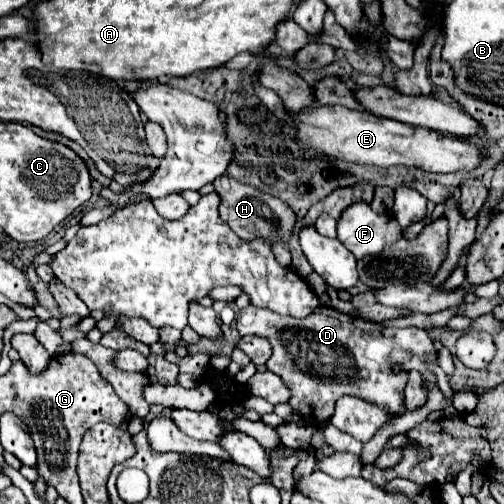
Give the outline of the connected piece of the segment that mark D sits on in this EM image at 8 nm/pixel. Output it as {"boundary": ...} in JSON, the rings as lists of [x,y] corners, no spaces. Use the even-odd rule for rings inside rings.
{"boundary":[[[248,306],[238,312],[236,318],[236,328],[240,336],[262,336],[270,342],[272,346],[272,356],[266,362],[266,368],[274,372],[276,376],[282,378],[282,382],[290,390],[290,400],[288,404],[300,414],[300,418],[312,426],[326,426],[326,422],[334,414],[334,404],[342,396],[354,396],[364,402],[370,402],[374,406],[380,406],[388,412],[390,420],[402,416],[406,412],[404,404],[404,382],[406,382],[406,372],[418,370],[422,374],[422,388],[428,394],[432,388],[438,386],[436,374],[430,370],[428,364],[438,364],[438,352],[422,328],[386,328],[382,324],[368,322],[364,318],[354,318],[348,314],[338,312],[336,308],[330,306],[318,306],[310,316],[306,318],[292,318],[284,316],[278,312],[272,312],[268,308],[256,308]],[[400,364],[402,374],[394,374],[392,366]]]}

